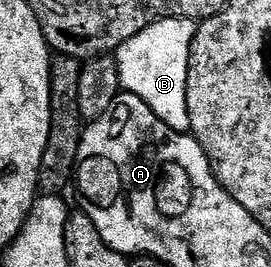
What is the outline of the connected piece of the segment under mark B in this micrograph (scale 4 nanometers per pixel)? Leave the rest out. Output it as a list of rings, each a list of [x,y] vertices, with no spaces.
[[[162,18],[135,34],[135,38],[131,38],[115,53],[122,89],[143,98],[143,102],[151,106],[160,120],[178,130],[189,128],[187,82],[197,30],[198,25],[192,20]]]

